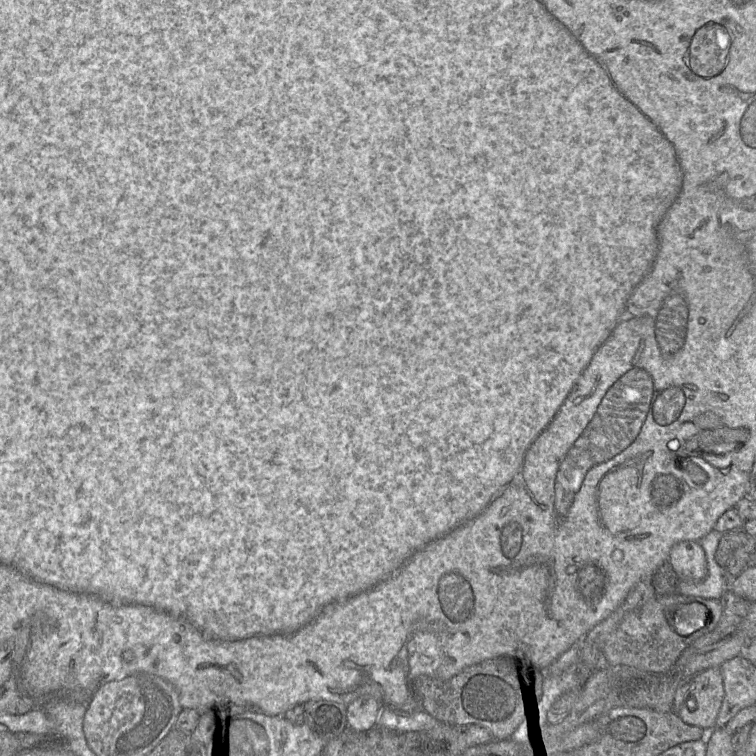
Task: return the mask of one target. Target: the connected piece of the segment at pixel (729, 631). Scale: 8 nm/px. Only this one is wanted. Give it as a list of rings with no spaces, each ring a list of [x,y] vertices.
[[[731,590],[722,595],[722,617],[714,631],[693,642],[692,647],[700,649],[734,635],[746,617],[751,602]]]

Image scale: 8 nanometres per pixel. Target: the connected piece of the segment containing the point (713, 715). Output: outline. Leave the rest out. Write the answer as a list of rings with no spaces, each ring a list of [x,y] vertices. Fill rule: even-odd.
[[[719,668],[703,670],[691,678],[687,699],[681,705],[679,717],[687,724],[714,730],[725,696]]]

